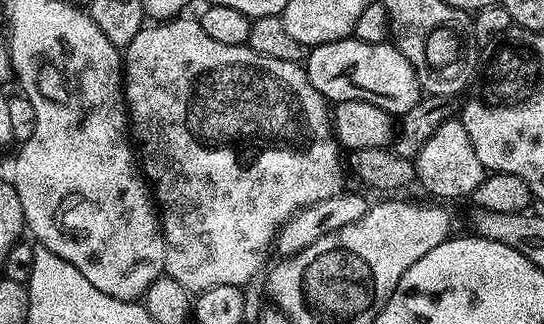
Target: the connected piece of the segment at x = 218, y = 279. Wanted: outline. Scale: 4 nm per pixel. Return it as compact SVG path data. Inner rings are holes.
M172 18L166 22L155 22L150 26L144 26L137 34L137 38L133 38L133 42L127 44L125 95L129 132L137 145L137 156L141 161L143 174L153 185L155 203L161 209L163 237L167 243L163 271L169 278L177 278L177 282L181 282L181 286L185 286L188 292L198 294L213 286L230 284L247 286L259 271L260 273L264 271L263 263L267 260L267 250L272 249L280 225L286 223L300 209L341 192L339 186L341 148L333 131L333 116L329 111L329 101L315 89L313 82L309 82L307 69L303 64L281 62L281 58L265 58L265 54L257 54L246 44L224 46L214 38L209 38L205 30L201 30L198 19L183 19Z

